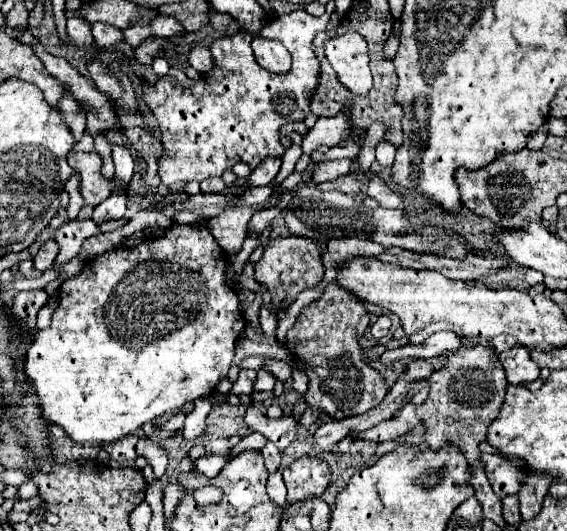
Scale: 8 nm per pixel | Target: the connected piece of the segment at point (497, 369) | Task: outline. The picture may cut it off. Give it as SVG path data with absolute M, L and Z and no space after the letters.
M485 346L459 350L451 356L451 360L445 362L441 370L433 372L429 384L429 398L419 404L419 422L423 422L427 428L427 444L431 448L441 448L447 442L453 442L467 454L469 462L481 464L479 442L487 438L489 424L499 416L507 390L501 362Z

